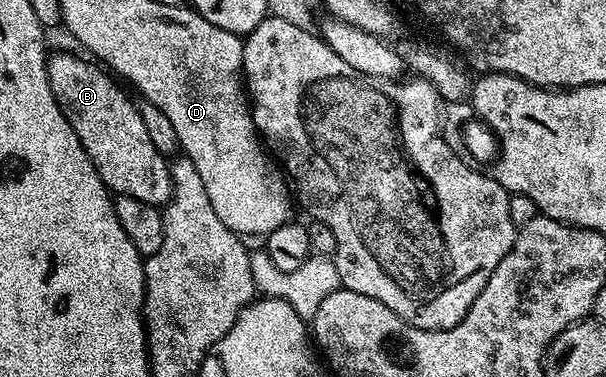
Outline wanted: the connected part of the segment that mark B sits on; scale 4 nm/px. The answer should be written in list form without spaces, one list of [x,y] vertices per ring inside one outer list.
[[[57,52],[54,56],[52,53],[48,57],[47,78],[51,82],[55,102],[59,102],[59,110],[63,110],[67,122],[71,122],[71,130],[75,130],[79,142],[83,142],[83,150],[87,150],[87,158],[95,166],[99,178],[103,178],[110,193],[117,196],[130,196],[137,198],[139,202],[156,206],[168,204],[169,197],[173,194],[171,168],[166,157],[147,135],[147,126],[143,126],[140,107],[129,101],[128,94],[121,90],[122,85],[104,67],[88,59],[85,60],[80,60],[69,52]]]

